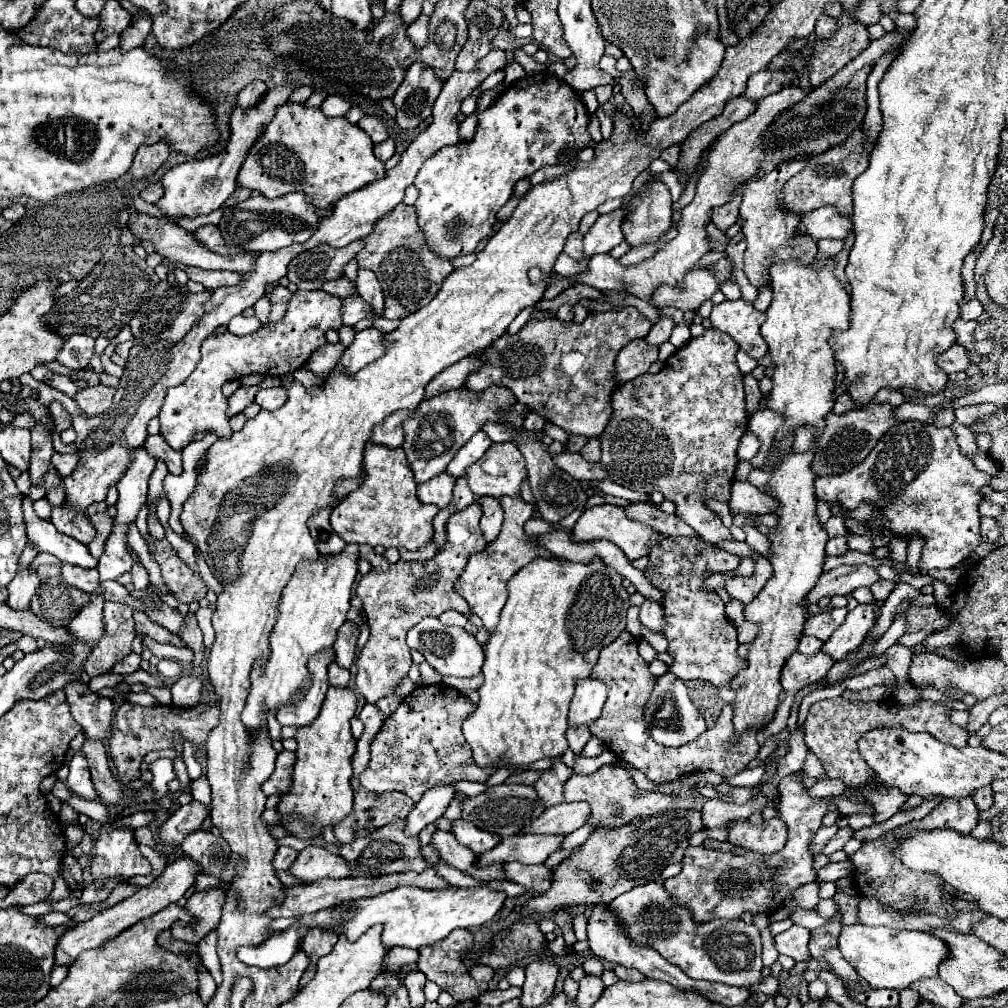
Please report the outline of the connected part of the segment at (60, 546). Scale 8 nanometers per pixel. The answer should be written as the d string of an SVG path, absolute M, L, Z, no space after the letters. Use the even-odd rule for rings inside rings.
M29 498L23 500L23 518L25 518L25 528L27 528L27 540L39 552L53 554L61 562L69 562L81 568L97 566L97 560L89 554L85 544L73 540L71 536L57 532L57 528L51 522L37 518L37 514L33 512L33 502Z

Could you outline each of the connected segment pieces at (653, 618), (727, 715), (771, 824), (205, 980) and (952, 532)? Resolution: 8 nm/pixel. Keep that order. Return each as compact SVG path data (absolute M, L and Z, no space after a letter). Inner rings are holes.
M645 600L641 604L641 612L639 612L639 620L643 626L647 626L651 632L661 634L665 628L665 614L663 614L663 606L651 600Z
M621 632L621 636L601 650L599 662L591 672L593 678L605 680L609 684L609 696L603 706L603 714L589 724L591 734L619 758L635 768L639 768L649 780L653 782L673 782L681 778L683 774L693 774L697 770L715 770L723 778L731 778L747 768L751 760L755 760L759 752L757 744L757 732L745 730L737 736L737 742L733 742L735 728L733 728L733 706L727 704L717 718L717 730L711 730L711 734L701 736L701 740L689 742L679 748L669 748L657 744L651 734L649 726L645 724L645 704L651 698L651 692L657 684L657 678L649 672L649 664L639 656L637 652L637 638L629 632Z
M771 818L761 824L751 824L749 820L729 820L727 840L733 846L741 846L757 852L777 852L785 846L785 824Z
M204 967L199 968L198 977L200 982L199 995L201 1000L208 1004L216 992L217 986L210 973Z
M917 420L903 422L889 430L881 442L871 450L871 454L851 468L849 472L837 476L821 476L815 480L815 498L821 502L837 500L847 510L855 510L861 502L871 504L879 516L875 518L879 530L889 530L895 536L911 536L919 534L924 540L924 546L919 561L921 572L929 572L931 568L953 568L959 562L967 560L971 552L981 544L979 534L979 512L977 506L981 504L981 486L989 484L991 476L979 472L971 458L961 454L955 432L951 428L935 428L931 424L921 424Z

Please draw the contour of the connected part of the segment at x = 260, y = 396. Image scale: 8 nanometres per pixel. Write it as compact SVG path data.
M279 386L279 388L269 388L269 390L259 390L255 396L255 404L259 404L265 410L277 410L285 404L287 400L287 392Z

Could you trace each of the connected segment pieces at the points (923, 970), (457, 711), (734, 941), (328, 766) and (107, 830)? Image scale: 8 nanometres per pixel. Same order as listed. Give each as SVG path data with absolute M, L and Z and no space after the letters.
M863 924L843 926L839 936L839 950L843 958L871 988L895 988L895 990L903 990L915 980L937 976L937 968L941 960L947 956L943 940L939 940L929 932L911 932L887 926L871 928Z
M445 684L417 686L403 698L397 712L385 720L371 740L371 760L359 776L361 784L377 794L397 790L417 802L425 790L437 784L451 784L457 780L485 782L489 772L481 772L481 768L473 764L471 748L461 732L461 722L473 708L475 704L469 698Z
M649 882L641 888L633 888L617 900L609 904L609 914L617 920L617 924L627 928L627 934L635 946L647 946L657 950L667 962L679 966L689 978L695 980L709 980L709 982L723 982L733 986L751 986L761 980L761 936L759 930L751 924L747 926L743 920L711 920L711 922L695 922L689 908L675 902L673 896L663 888L659 882Z
M331 686L315 722L299 728L295 734L299 748L295 752L297 758L291 774L291 788L289 792L281 794L277 810L281 814L281 824L299 840L311 840L321 836L325 826L335 826L353 808L349 780L353 774L351 756L355 752L355 740L351 736L349 720L353 718L355 708L357 696L353 690Z
M105 824L99 832L99 838L95 840L91 874L95 880L105 876L133 878L137 874L151 874L151 864L139 852L133 830Z

